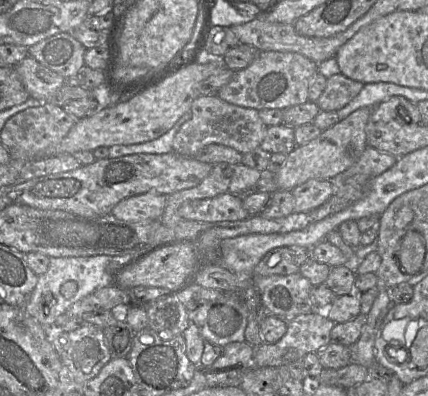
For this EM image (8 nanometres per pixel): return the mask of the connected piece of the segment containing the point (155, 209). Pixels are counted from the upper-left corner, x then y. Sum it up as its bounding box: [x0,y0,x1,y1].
[111,193,166,222]

